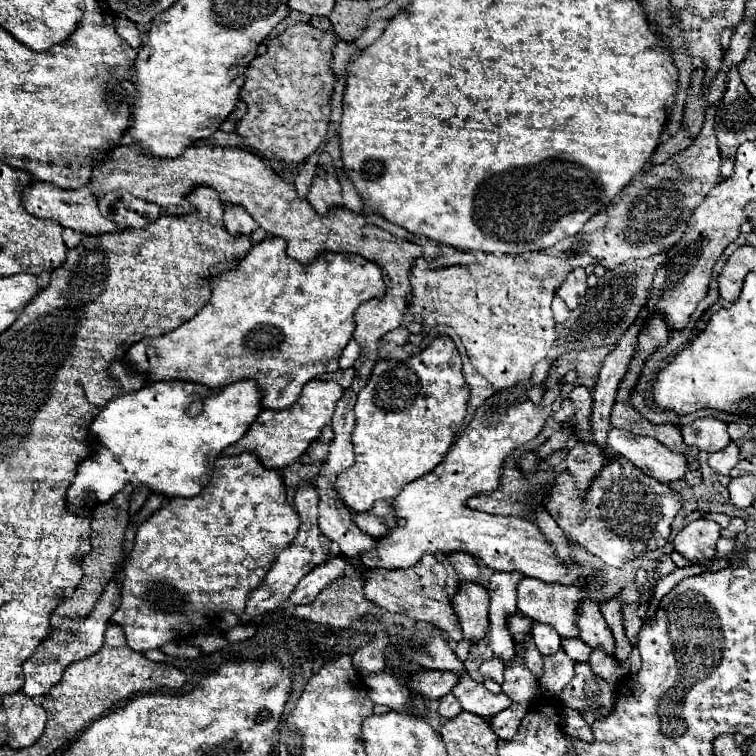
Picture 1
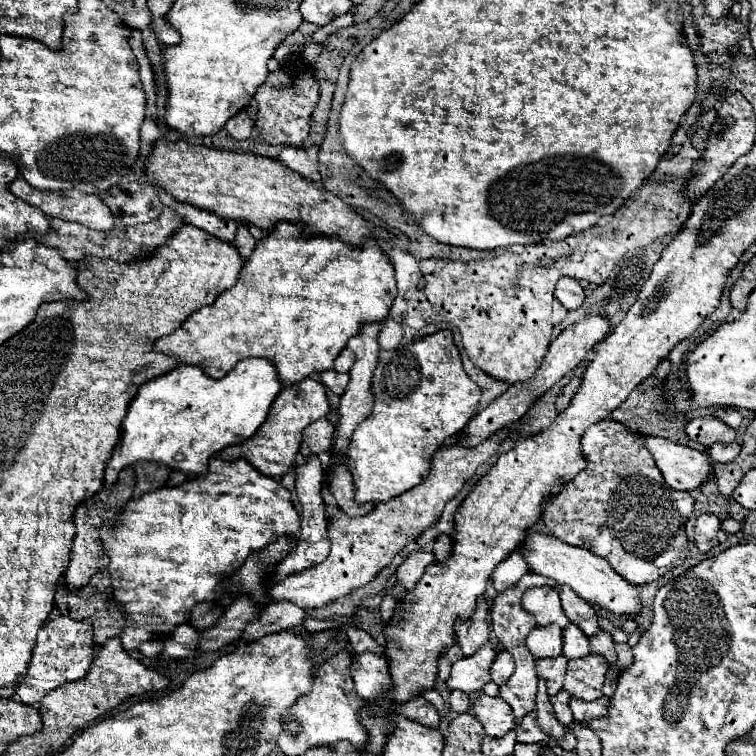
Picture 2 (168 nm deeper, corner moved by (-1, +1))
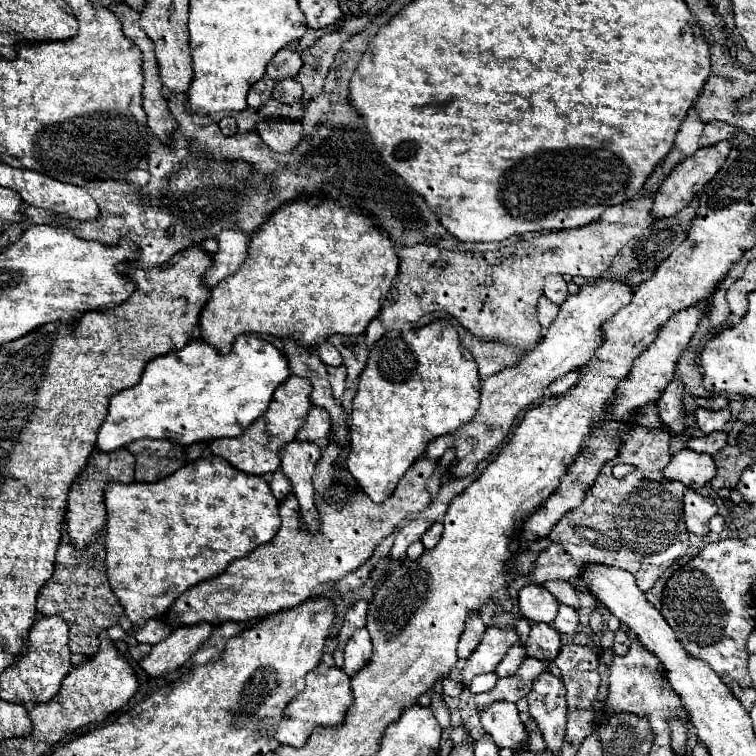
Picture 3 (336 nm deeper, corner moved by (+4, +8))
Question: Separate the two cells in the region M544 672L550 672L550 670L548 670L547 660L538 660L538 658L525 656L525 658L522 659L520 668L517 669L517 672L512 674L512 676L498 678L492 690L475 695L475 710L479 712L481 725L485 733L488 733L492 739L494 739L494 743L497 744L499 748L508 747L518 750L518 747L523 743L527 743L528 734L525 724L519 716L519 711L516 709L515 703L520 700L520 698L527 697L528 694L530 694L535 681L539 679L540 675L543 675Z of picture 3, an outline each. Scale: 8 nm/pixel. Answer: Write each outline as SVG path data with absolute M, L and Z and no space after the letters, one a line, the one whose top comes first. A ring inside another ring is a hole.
M525 656L520 668L512 676L498 678L492 690L475 695L475 710L480 711L492 702L507 700L516 703L520 698L527 697L532 691L535 681L544 672L550 672L547 660Z
M502 700L492 702L478 711L485 733L488 733L501 749L508 747L518 750L523 743L527 743L525 724L516 708L515 703Z

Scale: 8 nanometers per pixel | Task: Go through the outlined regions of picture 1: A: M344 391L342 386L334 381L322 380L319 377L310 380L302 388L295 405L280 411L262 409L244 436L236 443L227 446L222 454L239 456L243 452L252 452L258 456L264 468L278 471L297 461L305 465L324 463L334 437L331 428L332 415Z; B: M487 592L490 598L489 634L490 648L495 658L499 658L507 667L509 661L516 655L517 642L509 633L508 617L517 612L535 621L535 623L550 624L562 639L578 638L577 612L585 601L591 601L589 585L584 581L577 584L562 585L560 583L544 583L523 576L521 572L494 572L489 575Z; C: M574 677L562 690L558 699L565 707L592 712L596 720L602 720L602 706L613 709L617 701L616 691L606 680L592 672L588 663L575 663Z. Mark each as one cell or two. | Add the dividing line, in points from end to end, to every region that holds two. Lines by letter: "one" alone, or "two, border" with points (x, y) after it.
A: two, border (330, 427), (327, 425), (321, 431), (317, 438), (299, 456), (299, 460)
B: two, border (523, 576), (516, 585), (516, 607), (518, 611)
C: one

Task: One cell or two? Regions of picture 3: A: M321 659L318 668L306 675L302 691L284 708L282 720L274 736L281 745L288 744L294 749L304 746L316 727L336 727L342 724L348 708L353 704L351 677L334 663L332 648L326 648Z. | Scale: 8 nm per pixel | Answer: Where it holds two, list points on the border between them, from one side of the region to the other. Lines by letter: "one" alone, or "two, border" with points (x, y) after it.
A: one

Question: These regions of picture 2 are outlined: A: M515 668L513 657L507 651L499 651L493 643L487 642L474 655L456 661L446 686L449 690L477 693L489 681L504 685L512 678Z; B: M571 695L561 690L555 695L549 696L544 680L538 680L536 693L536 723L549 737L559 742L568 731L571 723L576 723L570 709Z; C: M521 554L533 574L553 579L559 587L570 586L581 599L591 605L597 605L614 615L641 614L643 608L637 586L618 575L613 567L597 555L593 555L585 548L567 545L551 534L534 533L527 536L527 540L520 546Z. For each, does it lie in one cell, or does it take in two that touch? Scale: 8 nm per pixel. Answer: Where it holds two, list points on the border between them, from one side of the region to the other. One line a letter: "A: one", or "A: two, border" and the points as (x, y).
A: two, border (500, 651), (489, 667), (492, 680)
B: two, border (550, 696), (548, 701), (554, 716), (567, 728)
C: one

